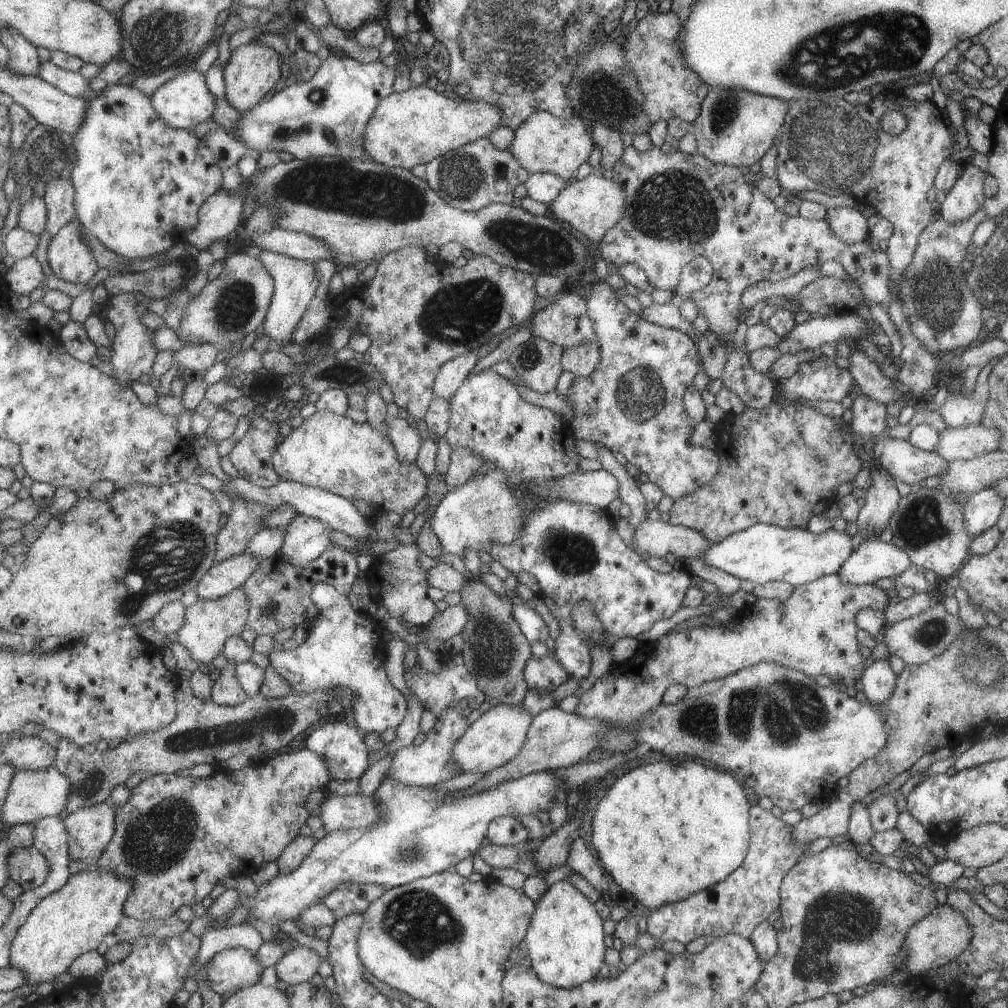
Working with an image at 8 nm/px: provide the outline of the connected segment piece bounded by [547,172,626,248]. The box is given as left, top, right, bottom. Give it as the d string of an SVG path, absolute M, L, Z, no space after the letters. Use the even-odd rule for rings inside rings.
M589 173L582 180L573 179L565 184L559 194L547 205L547 213L571 231L578 230L597 248L603 235L622 218L624 214L624 192L609 176Z

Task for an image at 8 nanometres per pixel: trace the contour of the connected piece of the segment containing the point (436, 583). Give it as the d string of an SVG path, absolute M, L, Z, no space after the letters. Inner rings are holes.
M443 560L425 571L425 580L427 586L439 588L445 593L454 593L459 592L463 583L468 583L471 579L459 564Z

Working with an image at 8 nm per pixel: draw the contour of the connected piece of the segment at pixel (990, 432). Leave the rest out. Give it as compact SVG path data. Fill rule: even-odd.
M981 423L964 427L947 427L938 432L935 452L948 462L972 459L997 450L1001 433L996 428L985 428Z

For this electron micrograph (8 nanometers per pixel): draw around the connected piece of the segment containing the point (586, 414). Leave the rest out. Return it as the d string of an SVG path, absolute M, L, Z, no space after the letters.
M604 280L590 289L586 309L599 343L600 359L589 375L574 377L567 389L566 398L574 413L572 431L577 440L597 442L622 461L633 464L675 502L709 483L718 472L718 456L714 449L690 443L691 426L687 424L687 414L683 412L683 390L700 369L698 350L693 346L693 339L685 333L647 322L625 308L613 296L620 290L613 290Z

